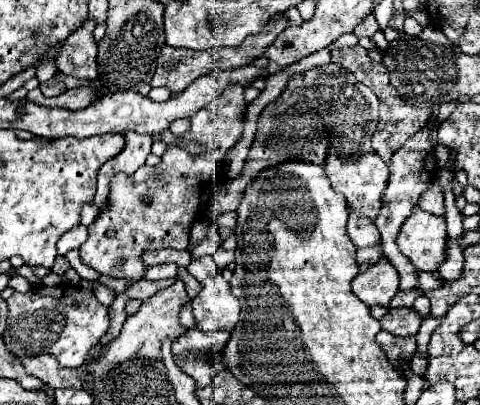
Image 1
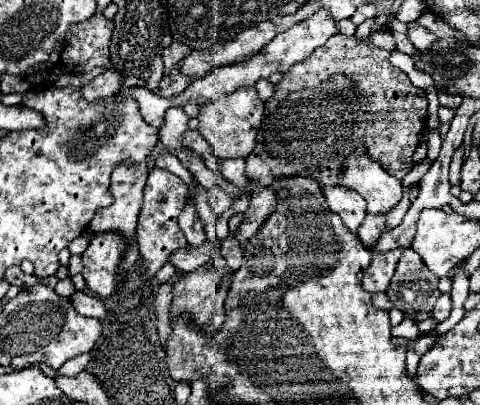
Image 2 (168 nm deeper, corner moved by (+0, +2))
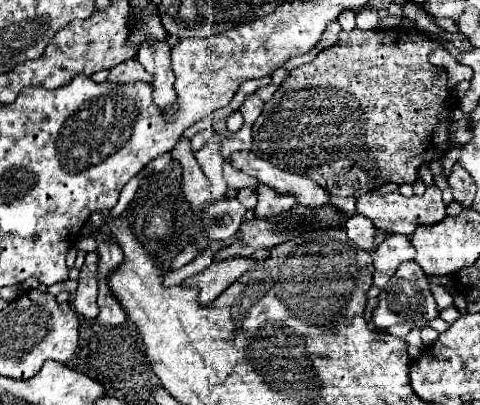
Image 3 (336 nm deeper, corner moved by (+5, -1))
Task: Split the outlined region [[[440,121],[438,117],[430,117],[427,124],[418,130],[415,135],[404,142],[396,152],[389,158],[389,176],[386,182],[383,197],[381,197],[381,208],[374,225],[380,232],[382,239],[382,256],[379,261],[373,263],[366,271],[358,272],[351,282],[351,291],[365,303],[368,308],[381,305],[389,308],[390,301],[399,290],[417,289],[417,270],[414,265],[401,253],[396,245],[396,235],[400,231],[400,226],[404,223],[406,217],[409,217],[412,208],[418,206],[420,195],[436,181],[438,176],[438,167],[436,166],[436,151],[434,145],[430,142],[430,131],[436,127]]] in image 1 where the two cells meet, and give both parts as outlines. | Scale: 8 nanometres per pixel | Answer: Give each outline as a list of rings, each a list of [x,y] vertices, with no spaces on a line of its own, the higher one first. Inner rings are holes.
[[[430,117],[427,124],[418,130],[415,135],[404,142],[396,152],[389,158],[389,176],[386,182],[383,197],[381,197],[381,208],[374,225],[380,232],[382,239],[382,255],[386,255],[386,259],[392,262],[394,268],[397,269],[399,276],[399,290],[417,289],[417,270],[414,265],[401,253],[396,245],[396,235],[400,231],[400,226],[404,223],[406,217],[409,217],[412,208],[418,206],[420,195],[436,181],[438,176],[438,167],[436,166],[436,151],[434,145],[430,142],[430,131],[432,127],[436,127],[440,121],[438,117]]]
[[[382,255],[381,259],[376,263],[373,263],[366,271],[358,272],[356,277],[351,282],[351,291],[365,303],[368,308],[381,305],[381,307],[389,308],[390,301],[399,291],[399,276],[397,269],[394,268],[392,262],[386,259],[386,255]]]

